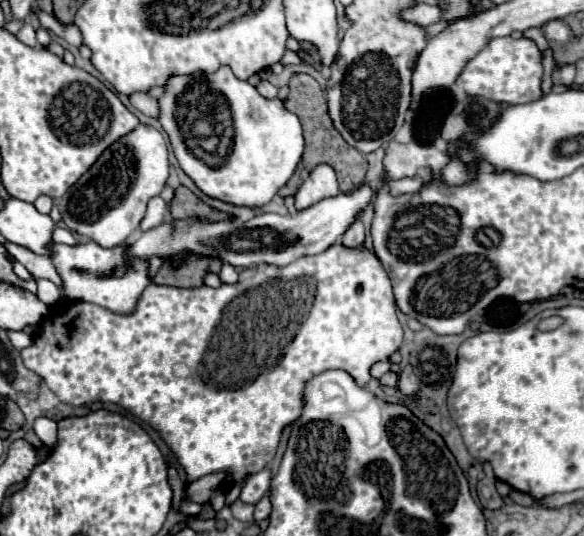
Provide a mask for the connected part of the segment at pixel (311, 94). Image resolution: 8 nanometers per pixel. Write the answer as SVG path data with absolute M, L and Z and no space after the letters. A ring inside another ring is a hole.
M293 74L291 80L289 80L289 88L291 88L291 94L285 100L285 106L287 106L287 110L291 110L301 120L301 126L303 126L305 152L303 152L301 164L305 164L305 172L311 172L319 164L329 164L337 172L339 190L345 192L345 194L351 192L365 178L365 172L367 172L365 156L359 150L355 150L353 146L349 146L341 138L341 134L335 130L333 120L329 116L325 92L321 90L321 86L309 74Z

